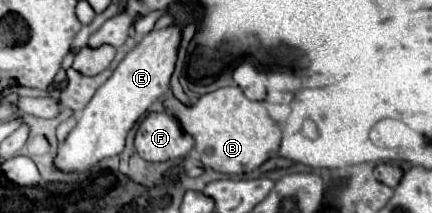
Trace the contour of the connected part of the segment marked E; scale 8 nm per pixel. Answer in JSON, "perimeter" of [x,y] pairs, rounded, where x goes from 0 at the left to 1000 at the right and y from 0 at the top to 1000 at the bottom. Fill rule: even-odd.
{"perimeter":[[[391,122],[377,141],[350,141],[322,207],[285,272],[262,329],[262,357],[220,432],[211,479],[188,526],[178,592],[160,638],[137,667],[132,732],[123,751],[137,808],[197,808],[229,770],[238,742],[275,732],[289,685],[289,648],[308,582],[345,516],[345,498],[391,432],[391,366],[405,329],[410,225],[419,197],[419,131]]]}

